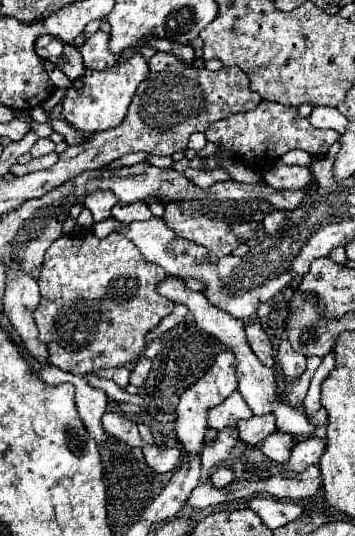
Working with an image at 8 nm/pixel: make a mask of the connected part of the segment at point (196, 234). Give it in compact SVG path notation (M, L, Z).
M169 204L165 208L163 220L175 234L209 248L209 260L231 254L235 244L247 242L255 232L255 224L227 224L205 214L183 214L175 204Z

